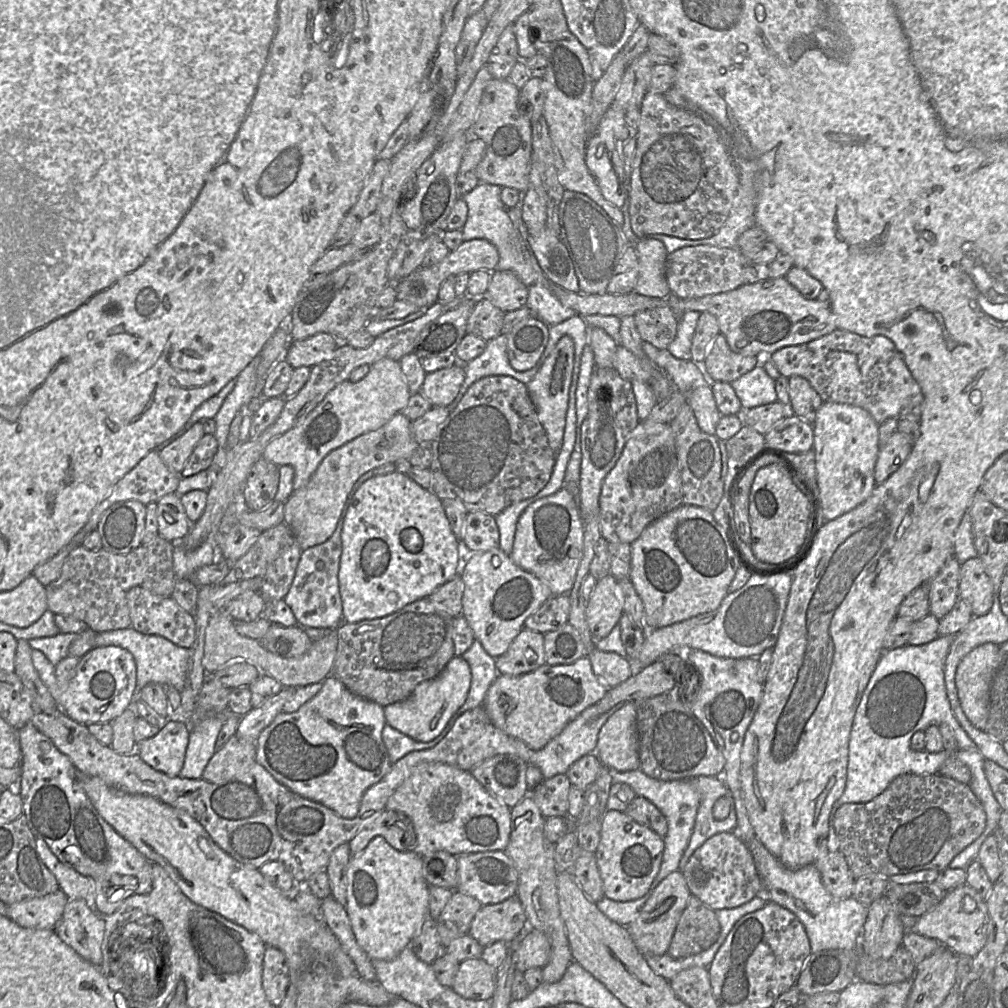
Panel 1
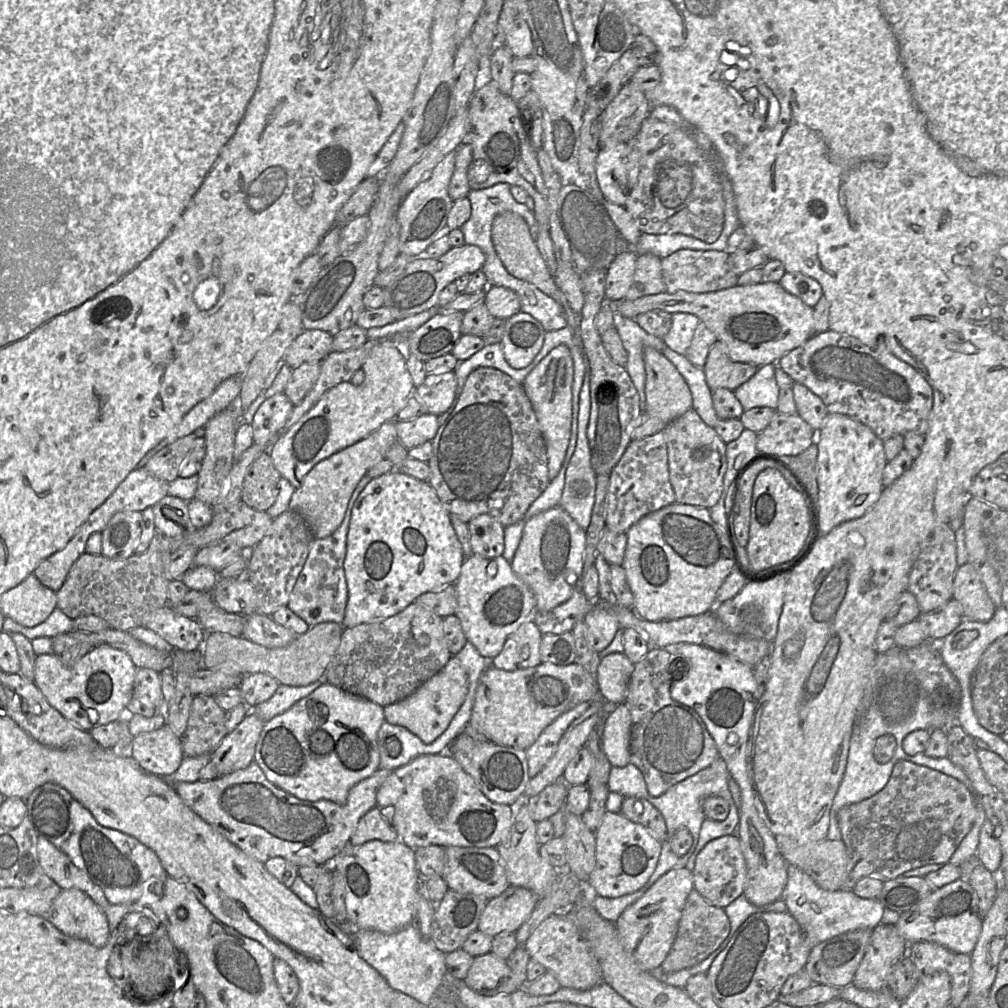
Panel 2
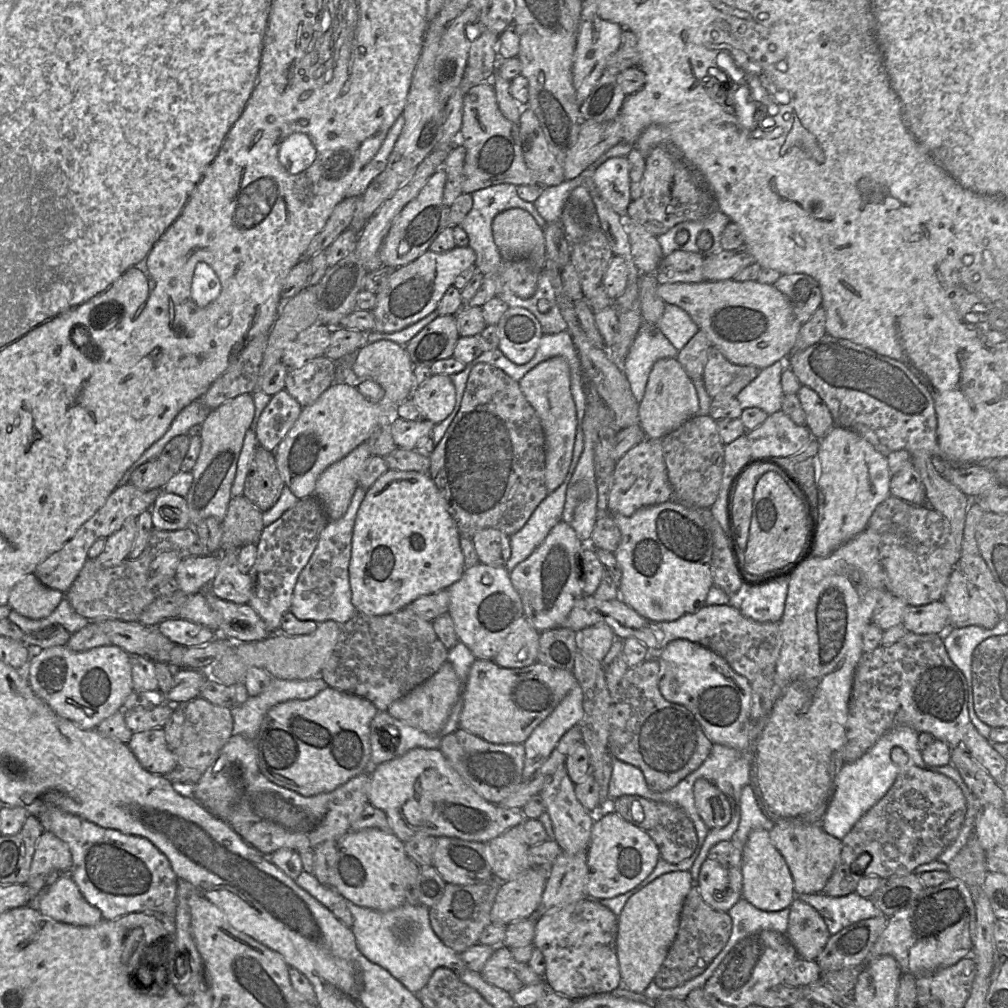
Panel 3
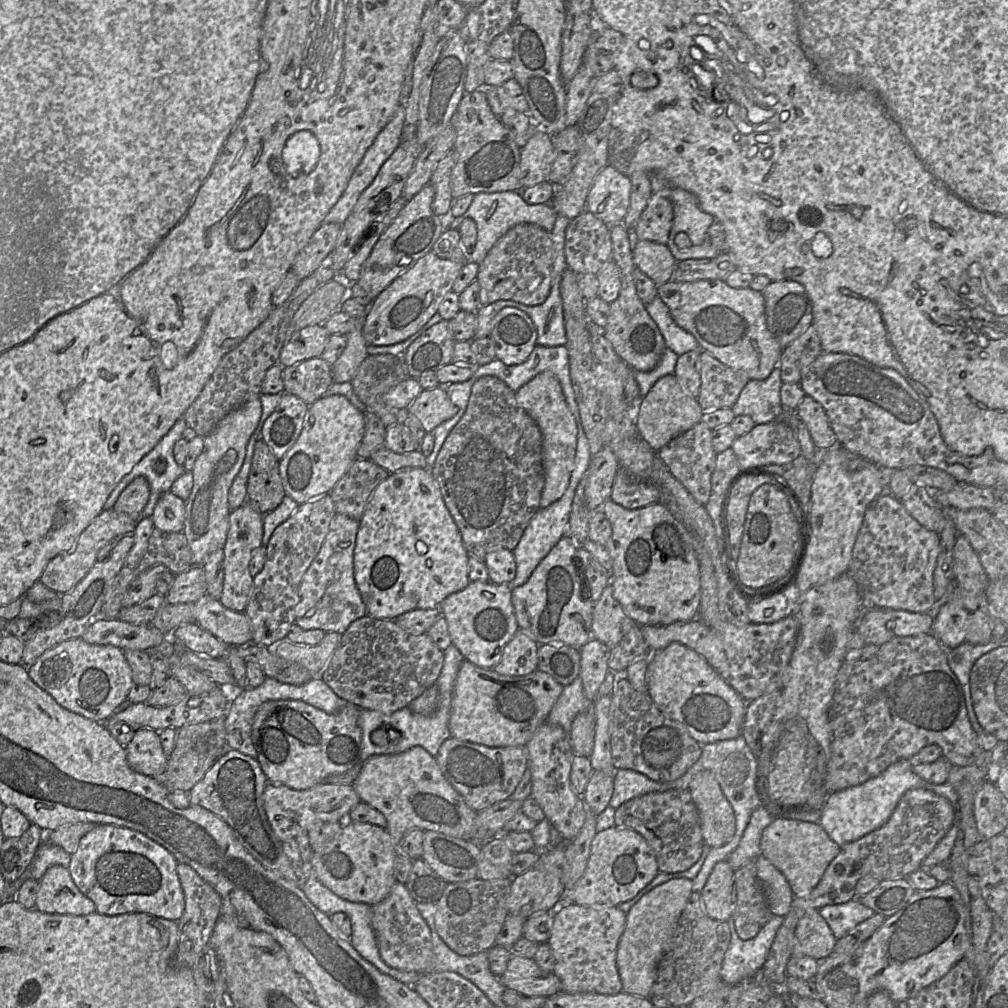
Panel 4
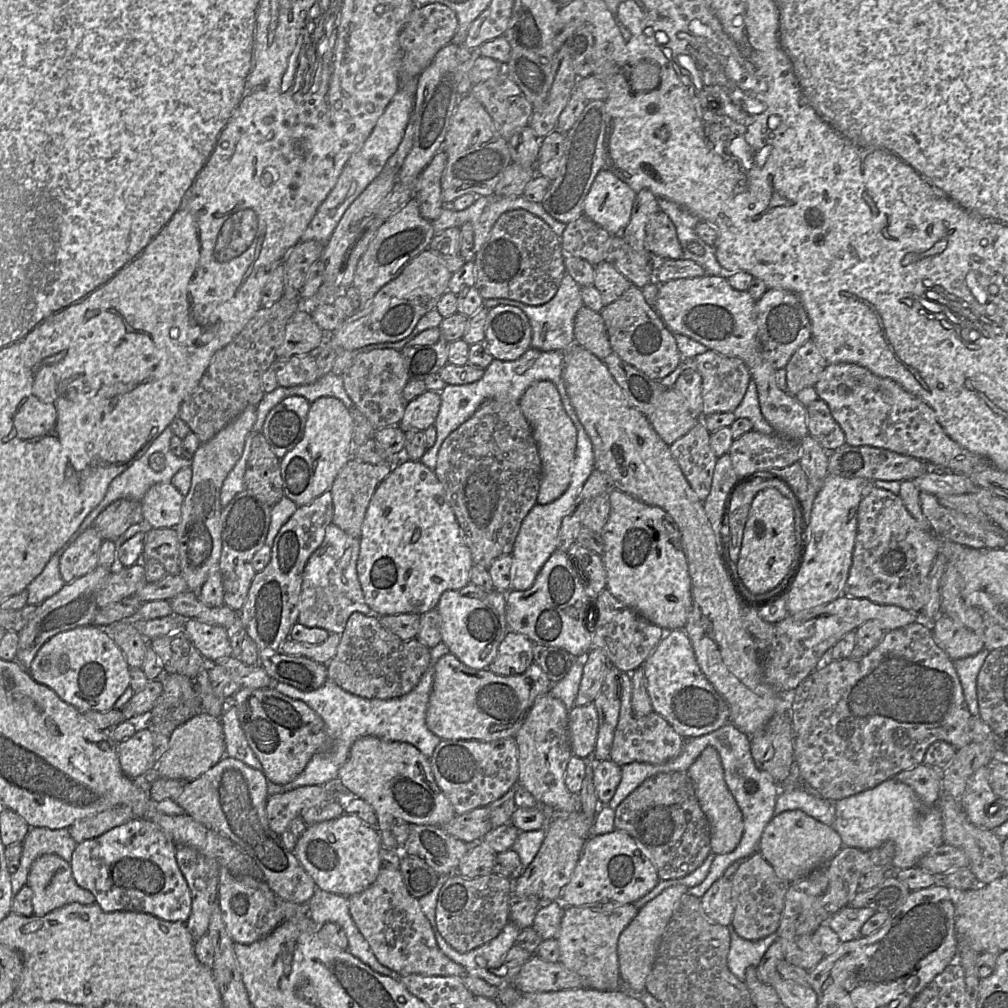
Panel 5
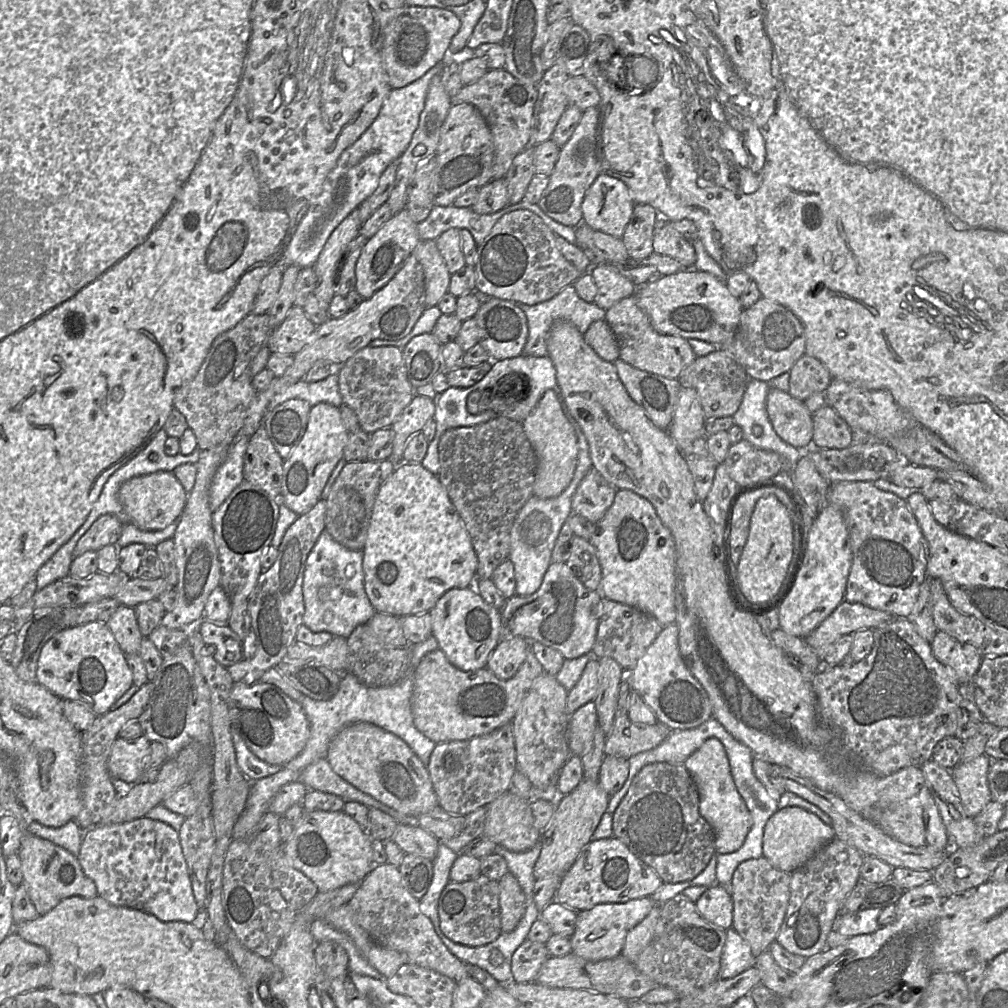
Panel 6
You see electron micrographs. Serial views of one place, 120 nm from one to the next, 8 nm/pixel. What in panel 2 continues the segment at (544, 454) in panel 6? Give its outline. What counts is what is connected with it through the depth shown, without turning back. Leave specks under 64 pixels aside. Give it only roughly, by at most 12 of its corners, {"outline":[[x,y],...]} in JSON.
{"outline":[[559,345],[522,383],[550,481],[570,441],[573,375]]}

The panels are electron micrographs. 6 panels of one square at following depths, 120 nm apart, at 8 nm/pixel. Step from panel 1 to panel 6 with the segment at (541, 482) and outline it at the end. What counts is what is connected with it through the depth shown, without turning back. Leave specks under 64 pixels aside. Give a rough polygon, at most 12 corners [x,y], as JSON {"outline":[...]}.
{"outline":[[500,416],[446,430],[438,478],[491,579],[537,455]]}

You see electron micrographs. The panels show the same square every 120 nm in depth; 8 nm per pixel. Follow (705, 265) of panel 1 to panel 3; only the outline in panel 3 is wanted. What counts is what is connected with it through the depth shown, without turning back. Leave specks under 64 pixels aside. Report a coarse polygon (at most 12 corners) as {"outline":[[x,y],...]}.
{"outline":[[681,250],[664,256],[658,284],[705,281],[704,258]]}

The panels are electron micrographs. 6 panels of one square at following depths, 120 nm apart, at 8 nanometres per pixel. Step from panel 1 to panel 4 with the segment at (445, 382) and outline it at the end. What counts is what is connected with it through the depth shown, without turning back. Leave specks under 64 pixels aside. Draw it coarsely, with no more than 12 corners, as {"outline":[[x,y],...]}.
{"outline":[[446,387],[423,389],[407,412],[431,433],[457,413]]}

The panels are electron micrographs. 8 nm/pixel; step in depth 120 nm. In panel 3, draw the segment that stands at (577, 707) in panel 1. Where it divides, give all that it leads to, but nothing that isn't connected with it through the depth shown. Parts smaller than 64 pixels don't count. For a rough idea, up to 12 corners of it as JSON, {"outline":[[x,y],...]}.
{"outline":[[476,659],[459,728],[523,744],[575,684],[538,661]]}

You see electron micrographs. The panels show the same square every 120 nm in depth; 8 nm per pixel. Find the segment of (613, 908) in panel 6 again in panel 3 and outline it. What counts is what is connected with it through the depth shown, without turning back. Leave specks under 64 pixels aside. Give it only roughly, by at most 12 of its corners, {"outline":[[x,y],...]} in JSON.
{"outline":[[585,898],[537,917],[550,990],[622,985],[618,919]]}

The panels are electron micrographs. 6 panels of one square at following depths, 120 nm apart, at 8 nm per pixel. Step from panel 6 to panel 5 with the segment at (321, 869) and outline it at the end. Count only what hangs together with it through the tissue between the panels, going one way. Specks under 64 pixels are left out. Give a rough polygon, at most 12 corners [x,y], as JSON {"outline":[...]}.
{"outline":[[355,815],[307,826],[293,850],[321,890],[351,897],[381,871]]}

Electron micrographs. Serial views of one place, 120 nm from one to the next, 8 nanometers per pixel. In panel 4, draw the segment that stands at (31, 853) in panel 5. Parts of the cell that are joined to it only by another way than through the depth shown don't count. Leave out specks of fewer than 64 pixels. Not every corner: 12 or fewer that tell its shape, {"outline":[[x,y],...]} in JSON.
{"outline":[[43,841],[31,864],[7,885],[7,900],[14,900],[30,878],[40,880],[53,865],[68,868],[71,854]]}

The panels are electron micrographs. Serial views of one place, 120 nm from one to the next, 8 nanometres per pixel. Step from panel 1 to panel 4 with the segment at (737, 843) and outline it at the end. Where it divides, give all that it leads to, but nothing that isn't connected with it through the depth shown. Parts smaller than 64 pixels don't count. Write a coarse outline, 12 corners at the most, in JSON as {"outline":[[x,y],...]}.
{"outline":[[716,863],[701,891],[706,914],[728,921],[736,904],[735,870]]}

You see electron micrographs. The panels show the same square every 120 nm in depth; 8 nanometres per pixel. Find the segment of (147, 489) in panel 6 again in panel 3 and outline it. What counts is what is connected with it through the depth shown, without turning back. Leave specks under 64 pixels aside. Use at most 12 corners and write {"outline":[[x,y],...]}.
{"outline":[[161,491],[150,508],[158,530],[190,526],[186,499]]}

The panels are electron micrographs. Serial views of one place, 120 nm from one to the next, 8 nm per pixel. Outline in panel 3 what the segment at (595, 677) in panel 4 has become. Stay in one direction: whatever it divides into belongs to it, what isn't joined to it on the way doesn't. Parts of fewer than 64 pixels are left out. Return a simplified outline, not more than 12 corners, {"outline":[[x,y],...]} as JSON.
{"outline":[[598,623],[577,631],[577,647],[602,662],[616,638]]}

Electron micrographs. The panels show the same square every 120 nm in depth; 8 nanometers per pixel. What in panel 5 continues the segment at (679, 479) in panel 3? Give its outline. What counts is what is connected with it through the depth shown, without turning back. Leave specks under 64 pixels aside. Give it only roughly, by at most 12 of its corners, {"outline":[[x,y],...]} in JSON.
{"outline":[[702,420],[669,448],[701,501],[718,457]]}

